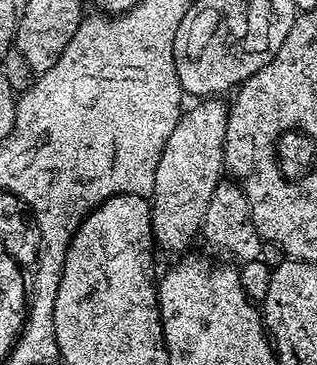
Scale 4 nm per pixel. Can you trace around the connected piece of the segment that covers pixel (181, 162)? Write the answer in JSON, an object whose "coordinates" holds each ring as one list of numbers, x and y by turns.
{"coordinates":[[216,96,197,102,200,103,193,110,185,109,181,113,174,132,170,132,170,140,166,140,166,148,162,148,162,156,154,172,154,188,150,195,155,245,159,249,161,246,169,250,172,256,187,251,191,247,188,245,198,238,204,225,206,208,210,208,210,200,214,196,214,188,218,188,226,170,224,141,229,103]]}

